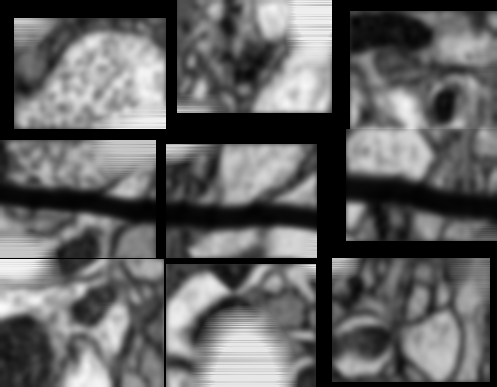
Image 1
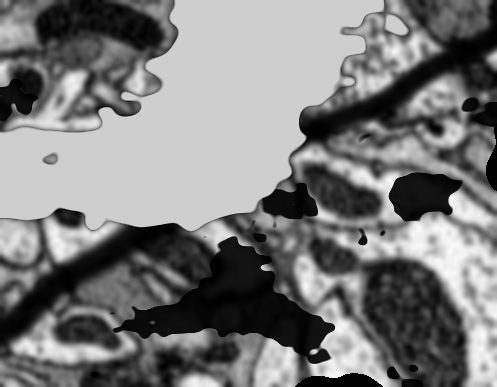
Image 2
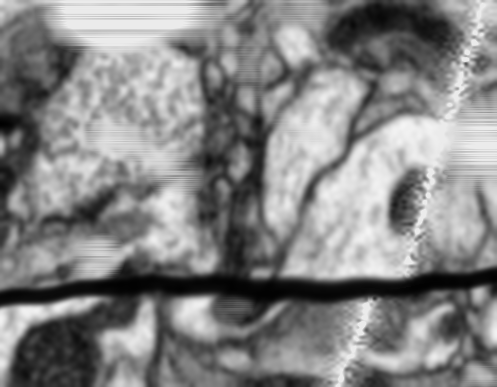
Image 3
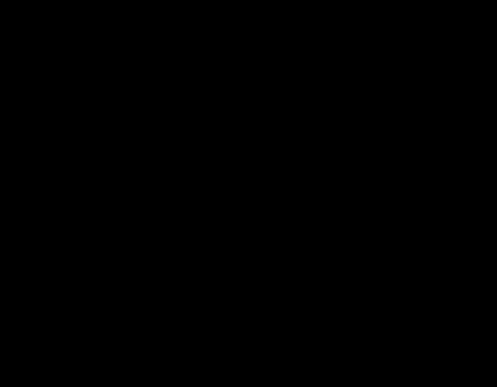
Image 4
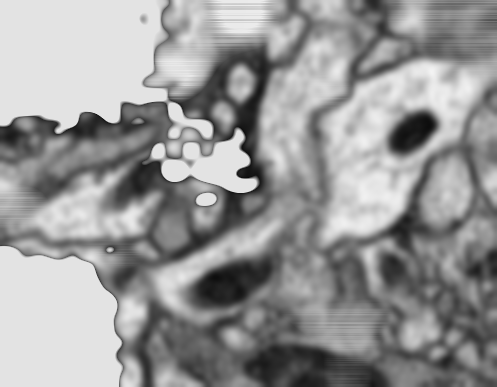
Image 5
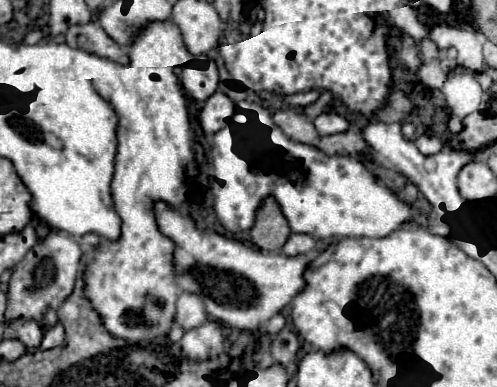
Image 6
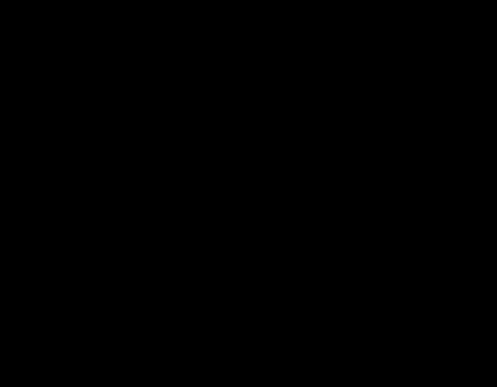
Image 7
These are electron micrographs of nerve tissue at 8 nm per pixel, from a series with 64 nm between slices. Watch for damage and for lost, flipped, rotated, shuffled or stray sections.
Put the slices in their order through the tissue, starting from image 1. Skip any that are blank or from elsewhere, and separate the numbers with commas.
1, 2, 3, 5, 6

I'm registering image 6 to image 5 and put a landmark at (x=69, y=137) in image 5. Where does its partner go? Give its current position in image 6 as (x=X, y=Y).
(x=371, y=131)

